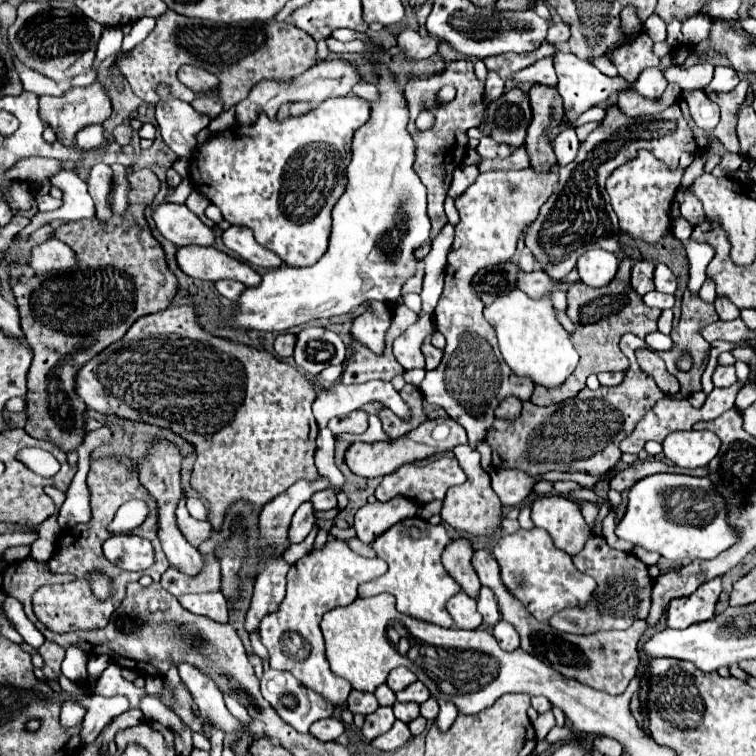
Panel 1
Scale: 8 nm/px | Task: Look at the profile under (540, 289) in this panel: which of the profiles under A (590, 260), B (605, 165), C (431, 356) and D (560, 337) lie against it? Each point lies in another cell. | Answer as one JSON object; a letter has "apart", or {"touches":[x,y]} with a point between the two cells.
{"A":"apart","B":{"touches":[548,274]},"C":"apart","D":{"touches":[530,296]}}

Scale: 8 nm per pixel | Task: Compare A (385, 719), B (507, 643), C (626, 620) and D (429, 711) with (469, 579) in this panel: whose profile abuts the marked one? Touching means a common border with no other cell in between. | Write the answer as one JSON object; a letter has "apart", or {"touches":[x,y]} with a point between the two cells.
{"A":"apart","B":"apart","C":"apart","D":"apart"}

